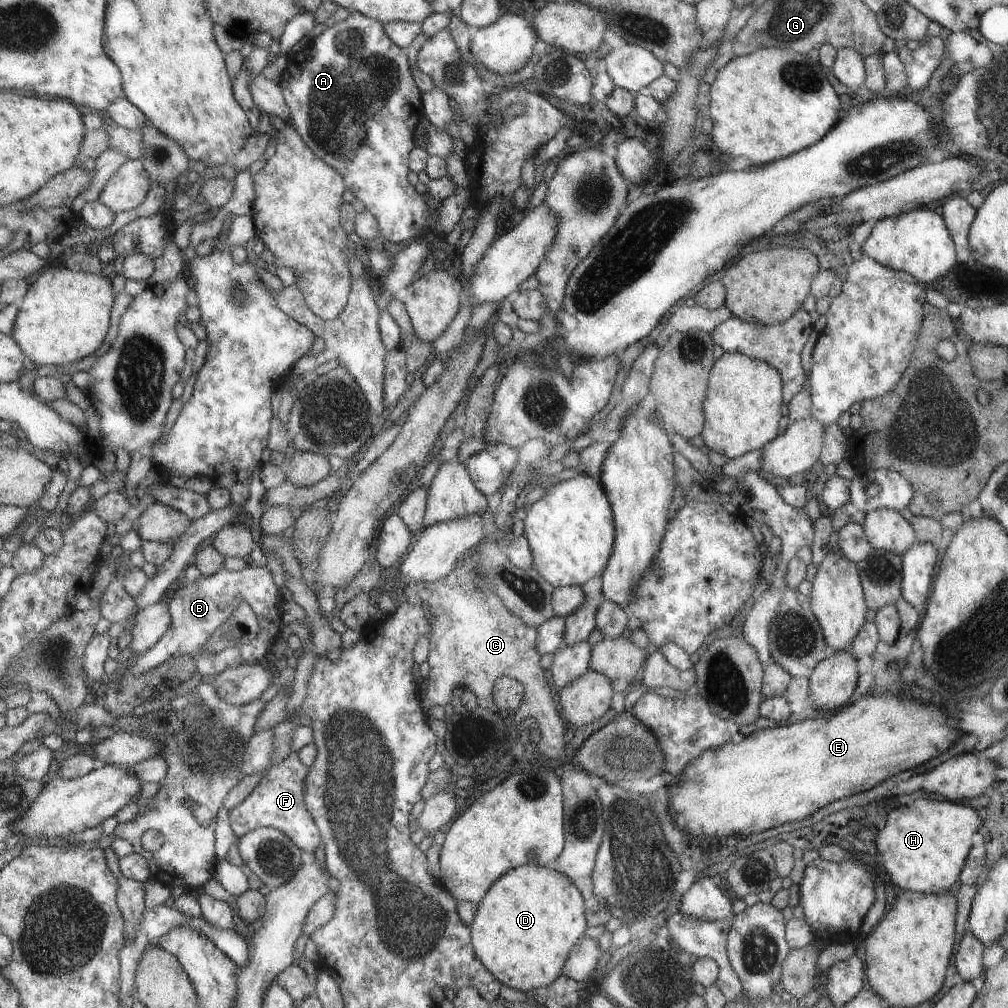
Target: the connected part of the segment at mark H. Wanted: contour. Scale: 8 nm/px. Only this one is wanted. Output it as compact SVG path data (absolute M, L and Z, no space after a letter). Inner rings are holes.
M920 798L905 806L894 808L894 812L888 814L886 824L882 832L876 838L876 851L880 854L886 874L892 883L902 890L918 892L918 894L946 893L951 886L959 880L964 862L973 848L972 837L980 830L980 814L959 801L944 802Z

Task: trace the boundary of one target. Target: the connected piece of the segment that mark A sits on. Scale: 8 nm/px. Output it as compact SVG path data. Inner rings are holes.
M351 12L346 20L289 55L289 65L281 75L280 84L292 110L291 124L315 154L344 176L349 190L378 218L386 239L401 244L426 232L424 227L434 229L433 210L427 204L427 196L413 192L408 178L409 159L417 149L414 136L425 116L425 96L410 67L408 51L390 39L382 21Z

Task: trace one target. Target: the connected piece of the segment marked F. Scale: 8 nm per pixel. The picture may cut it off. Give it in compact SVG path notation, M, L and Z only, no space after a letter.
M296 751L282 764L271 768L254 793L231 811L234 832L242 838L255 829L277 827L289 835L302 850L315 853L323 843L323 836L317 820L306 804L306 778L309 778L310 770L312 767L302 762Z

